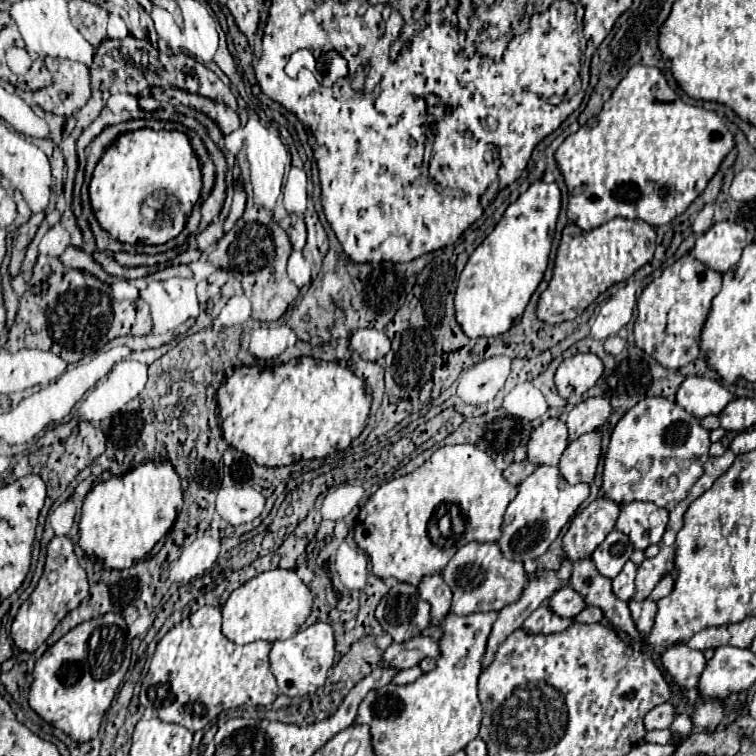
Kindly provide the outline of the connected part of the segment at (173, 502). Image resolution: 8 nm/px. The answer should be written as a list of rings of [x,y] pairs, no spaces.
[[[151,461],[151,463],[139,465],[125,475],[111,477],[109,481],[99,481],[85,495],[83,509],[81,509],[81,521],[79,521],[79,535],[81,535],[79,545],[89,557],[91,553],[97,555],[103,561],[105,569],[127,569],[135,561],[143,559],[155,547],[155,543],[165,537],[165,533],[175,523],[175,517],[181,505],[183,505],[181,483],[179,483],[179,475],[173,469],[171,461],[157,461],[157,463]]]

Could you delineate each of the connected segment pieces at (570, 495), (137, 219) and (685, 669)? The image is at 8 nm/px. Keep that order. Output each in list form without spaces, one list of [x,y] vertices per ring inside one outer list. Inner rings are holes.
[[[539,465],[519,487],[517,497],[509,503],[503,517],[503,535],[497,539],[501,553],[513,561],[529,561],[541,557],[547,547],[557,539],[563,525],[575,515],[577,507],[589,497],[589,485],[567,485],[563,477],[559,477],[557,467]]]
[[[137,129],[119,135],[99,159],[89,183],[99,225],[121,243],[161,245],[175,239],[201,193],[201,169],[185,133]]]
[[[683,643],[667,649],[661,655],[661,663],[663,663],[665,671],[673,677],[673,681],[679,687],[685,687],[685,689],[697,687],[699,677],[701,677],[703,669],[705,669],[703,653],[695,651],[695,649],[689,649]]]

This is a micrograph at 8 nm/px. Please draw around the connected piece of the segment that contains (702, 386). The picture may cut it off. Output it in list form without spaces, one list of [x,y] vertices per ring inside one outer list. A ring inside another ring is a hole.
[[[687,377],[677,391],[675,403],[693,417],[703,419],[707,415],[719,415],[731,399],[733,395],[719,381],[707,377]]]

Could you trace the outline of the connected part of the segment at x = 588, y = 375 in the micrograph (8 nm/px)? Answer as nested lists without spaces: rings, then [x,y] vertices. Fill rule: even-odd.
[[[577,353],[555,371],[555,387],[563,399],[591,389],[603,373],[603,361],[593,353]]]

